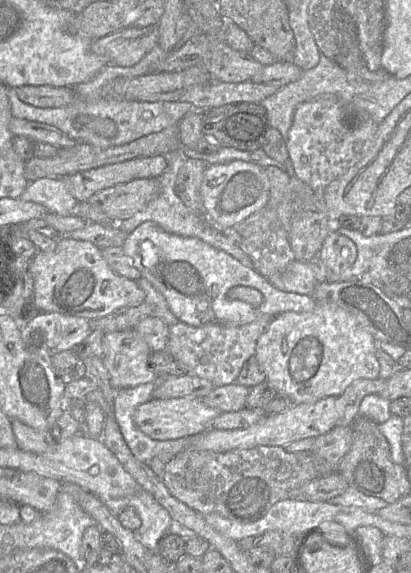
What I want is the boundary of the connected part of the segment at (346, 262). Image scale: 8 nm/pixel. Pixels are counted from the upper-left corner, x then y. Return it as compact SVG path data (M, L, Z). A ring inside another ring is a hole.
M333 227L325 238L318 255L326 272L326 282L351 280L350 268L356 261L357 255L356 245Z

